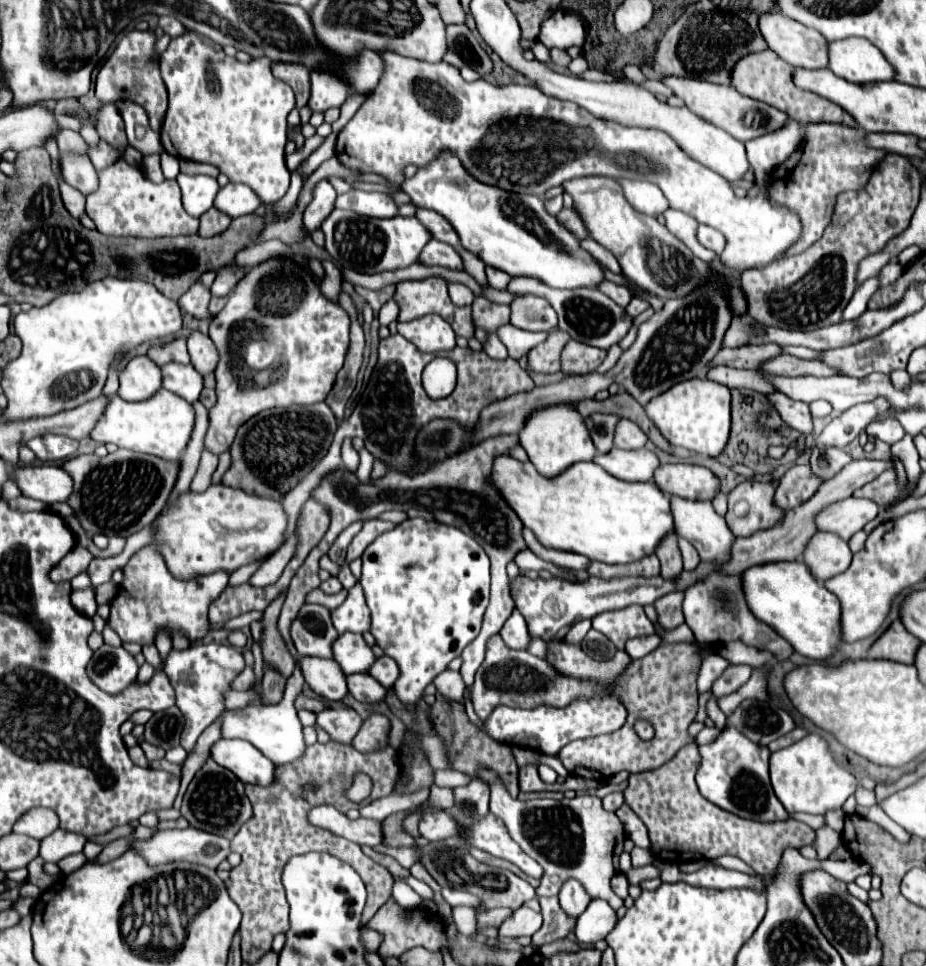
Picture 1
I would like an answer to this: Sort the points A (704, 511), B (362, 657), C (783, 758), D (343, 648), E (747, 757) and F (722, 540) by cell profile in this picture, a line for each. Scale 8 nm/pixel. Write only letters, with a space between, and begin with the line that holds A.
A F
B D
C
E

